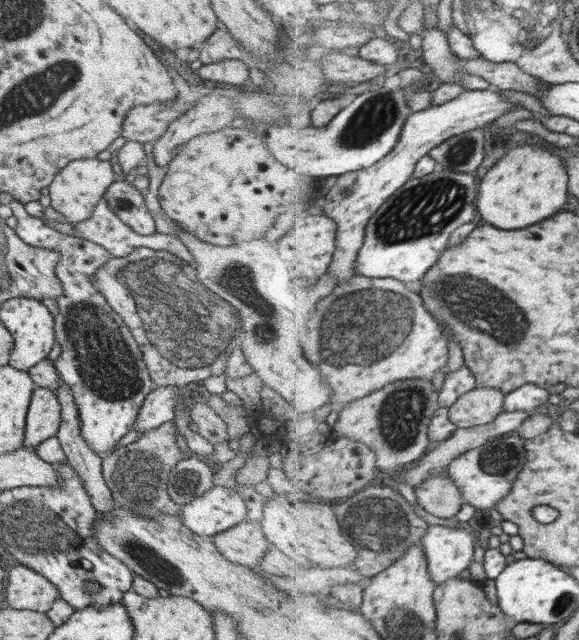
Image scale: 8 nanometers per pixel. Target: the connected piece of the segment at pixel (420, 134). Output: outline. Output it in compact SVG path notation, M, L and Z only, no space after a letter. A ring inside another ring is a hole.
M489 88L486 90L465 90L459 97L449 103L429 107L413 113L407 119L403 133L399 136L399 143L385 158L370 168L343 174L331 181L329 191L325 197L325 215L335 219L339 227L339 249L335 251L335 261L331 267L331 273L337 275L339 281L351 279L358 275L355 271L355 263L358 261L359 252L366 241L366 229L370 219L378 212L378 209L394 195L398 189L414 177L416 165L420 159L429 155L435 147L445 143L455 135L461 135L468 131L484 128L489 124L499 121L513 108L523 108L519 104L505 101L501 95Z

